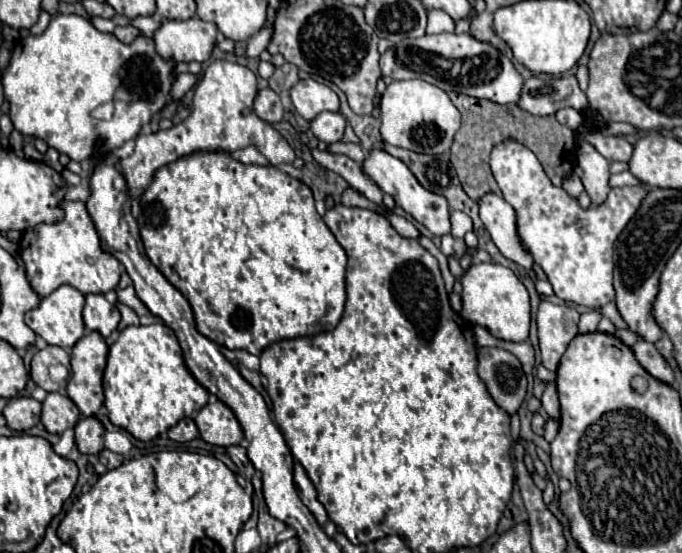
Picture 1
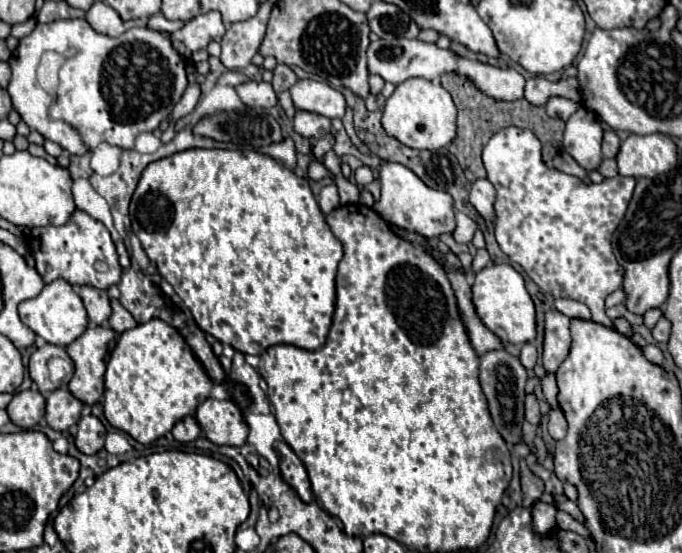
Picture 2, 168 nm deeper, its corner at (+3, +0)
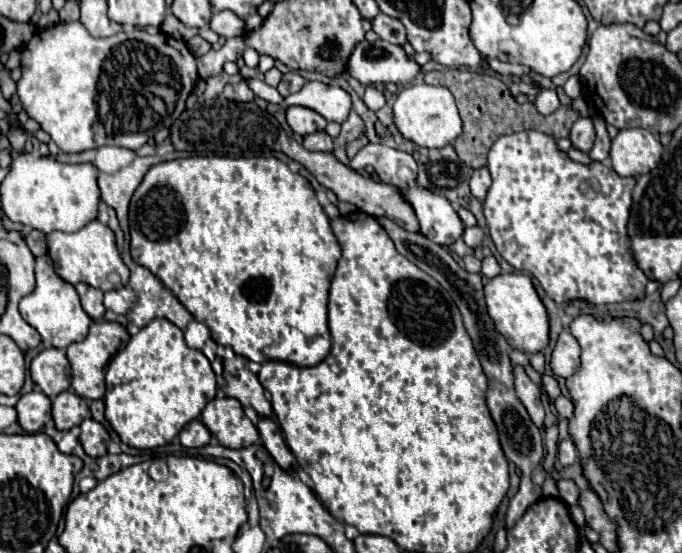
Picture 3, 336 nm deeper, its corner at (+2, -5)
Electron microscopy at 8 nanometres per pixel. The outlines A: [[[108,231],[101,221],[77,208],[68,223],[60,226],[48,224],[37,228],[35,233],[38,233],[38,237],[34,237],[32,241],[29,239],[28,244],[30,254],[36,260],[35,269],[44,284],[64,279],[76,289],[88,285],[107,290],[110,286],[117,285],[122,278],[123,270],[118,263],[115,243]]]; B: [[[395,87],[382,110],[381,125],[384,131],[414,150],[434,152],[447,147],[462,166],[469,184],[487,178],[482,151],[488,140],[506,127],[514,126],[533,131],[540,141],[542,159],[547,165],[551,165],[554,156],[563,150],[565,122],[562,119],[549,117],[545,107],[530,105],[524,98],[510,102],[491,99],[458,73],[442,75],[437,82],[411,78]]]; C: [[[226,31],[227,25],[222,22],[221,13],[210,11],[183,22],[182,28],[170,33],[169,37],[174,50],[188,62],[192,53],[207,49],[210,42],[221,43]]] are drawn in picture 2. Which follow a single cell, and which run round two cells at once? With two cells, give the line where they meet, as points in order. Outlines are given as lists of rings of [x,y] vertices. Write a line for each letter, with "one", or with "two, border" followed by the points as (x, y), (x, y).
A: one
B: two, border (438, 80), (453, 100), (456, 108), (455, 135), (446, 146)
C: one

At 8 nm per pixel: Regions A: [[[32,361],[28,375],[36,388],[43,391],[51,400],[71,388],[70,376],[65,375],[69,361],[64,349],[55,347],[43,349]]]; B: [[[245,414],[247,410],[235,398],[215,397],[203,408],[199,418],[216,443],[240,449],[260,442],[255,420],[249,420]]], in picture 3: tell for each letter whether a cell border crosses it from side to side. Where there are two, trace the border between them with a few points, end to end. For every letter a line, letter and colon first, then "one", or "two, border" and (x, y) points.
A: one
B: one

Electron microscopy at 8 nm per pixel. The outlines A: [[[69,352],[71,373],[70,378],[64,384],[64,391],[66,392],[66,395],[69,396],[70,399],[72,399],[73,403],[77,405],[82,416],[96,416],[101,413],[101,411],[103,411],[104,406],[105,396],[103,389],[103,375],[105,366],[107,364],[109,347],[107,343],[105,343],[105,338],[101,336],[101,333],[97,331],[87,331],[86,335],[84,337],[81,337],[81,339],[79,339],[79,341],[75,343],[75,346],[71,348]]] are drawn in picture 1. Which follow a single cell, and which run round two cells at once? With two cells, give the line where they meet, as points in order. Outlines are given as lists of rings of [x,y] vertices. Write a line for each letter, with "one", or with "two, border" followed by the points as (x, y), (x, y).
A: one

